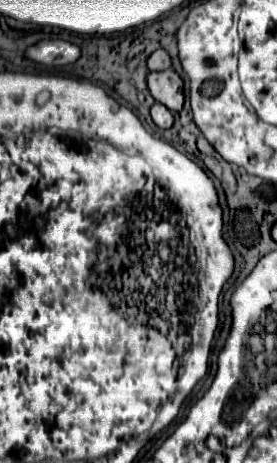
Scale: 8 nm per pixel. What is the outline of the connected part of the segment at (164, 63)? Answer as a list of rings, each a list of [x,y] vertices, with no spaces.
[[[158,49],[148,57],[148,69],[150,71],[164,71],[170,67],[172,67],[172,59],[170,59],[168,51],[164,51],[164,49]]]

